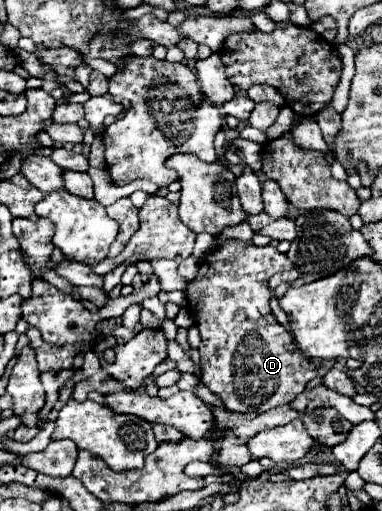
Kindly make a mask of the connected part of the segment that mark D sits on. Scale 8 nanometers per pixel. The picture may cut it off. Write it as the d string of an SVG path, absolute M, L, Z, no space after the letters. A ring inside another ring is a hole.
M226 240L222 242L214 252L204 256L204 262L198 270L198 276L188 284L186 294L188 302L192 306L192 314L196 318L202 342L200 342L200 366L202 376L200 382L208 386L228 410L236 412L252 412L260 414L270 408L276 408L280 404L292 402L300 392L304 392L306 384L316 378L316 366L296 352L294 340L288 334L284 326L276 322L276 318L270 312L270 288L268 280L276 272L292 270L294 264L286 258L286 254L280 254L274 246L254 246L252 242L238 242L238 240Z

